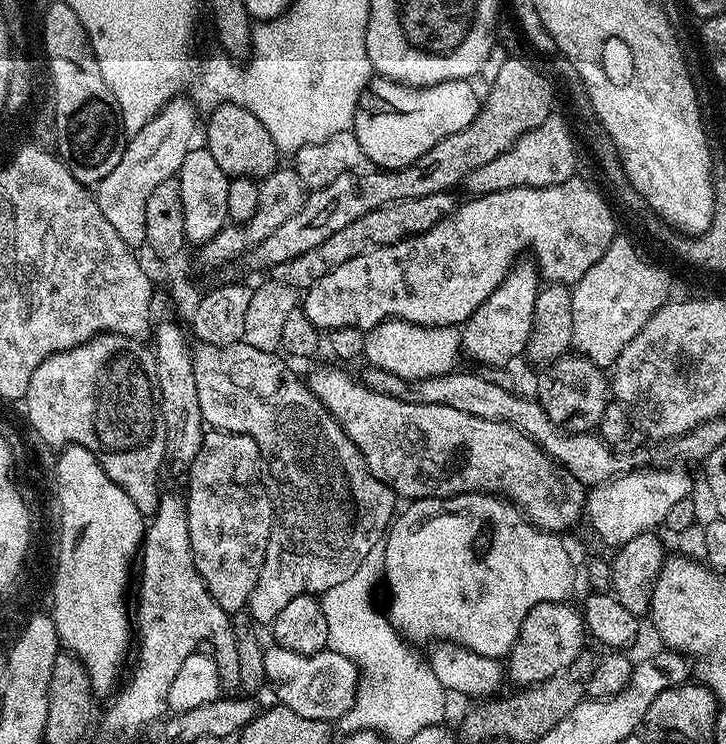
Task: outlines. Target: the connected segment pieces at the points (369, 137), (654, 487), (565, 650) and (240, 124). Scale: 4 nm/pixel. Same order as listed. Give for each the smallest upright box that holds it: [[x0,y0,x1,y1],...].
[[351,79,482,170],[586,467,694,546],[506,602,586,686],[202,104,278,178]]

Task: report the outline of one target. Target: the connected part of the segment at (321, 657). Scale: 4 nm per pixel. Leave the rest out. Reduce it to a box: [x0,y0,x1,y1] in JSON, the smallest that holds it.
[263,644,359,722]

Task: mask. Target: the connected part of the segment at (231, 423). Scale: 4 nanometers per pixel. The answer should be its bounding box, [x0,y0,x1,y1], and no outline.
[192,342,398,626]

